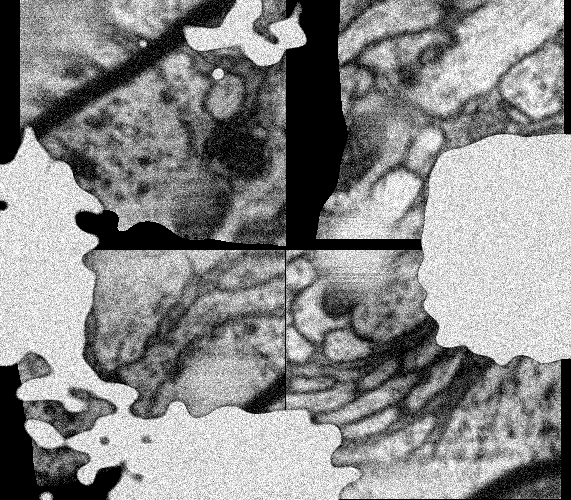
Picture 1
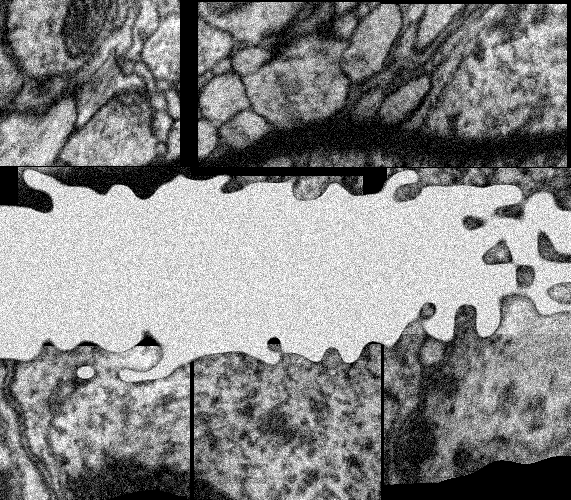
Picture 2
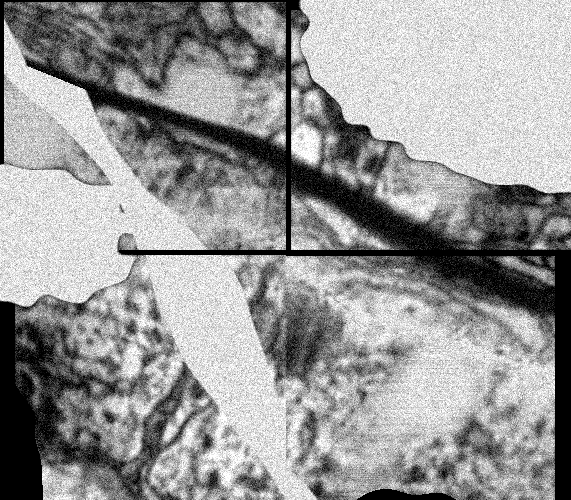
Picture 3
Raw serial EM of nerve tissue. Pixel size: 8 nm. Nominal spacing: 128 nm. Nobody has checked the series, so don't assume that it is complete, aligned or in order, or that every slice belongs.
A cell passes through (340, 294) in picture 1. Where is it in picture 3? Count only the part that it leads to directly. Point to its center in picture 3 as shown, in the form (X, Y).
(305, 147)

